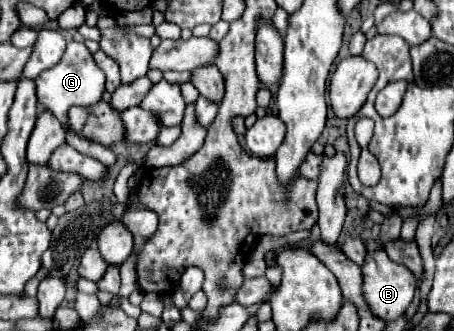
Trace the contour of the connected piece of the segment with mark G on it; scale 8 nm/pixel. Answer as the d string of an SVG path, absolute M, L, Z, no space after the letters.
M71 41L65 49L63 59L53 69L41 73L35 79L35 85L39 103L61 121L61 117L65 117L65 111L69 111L69 105L95 105L97 101L101 101L101 93L105 91L105 73L95 65L89 49L83 43Z

